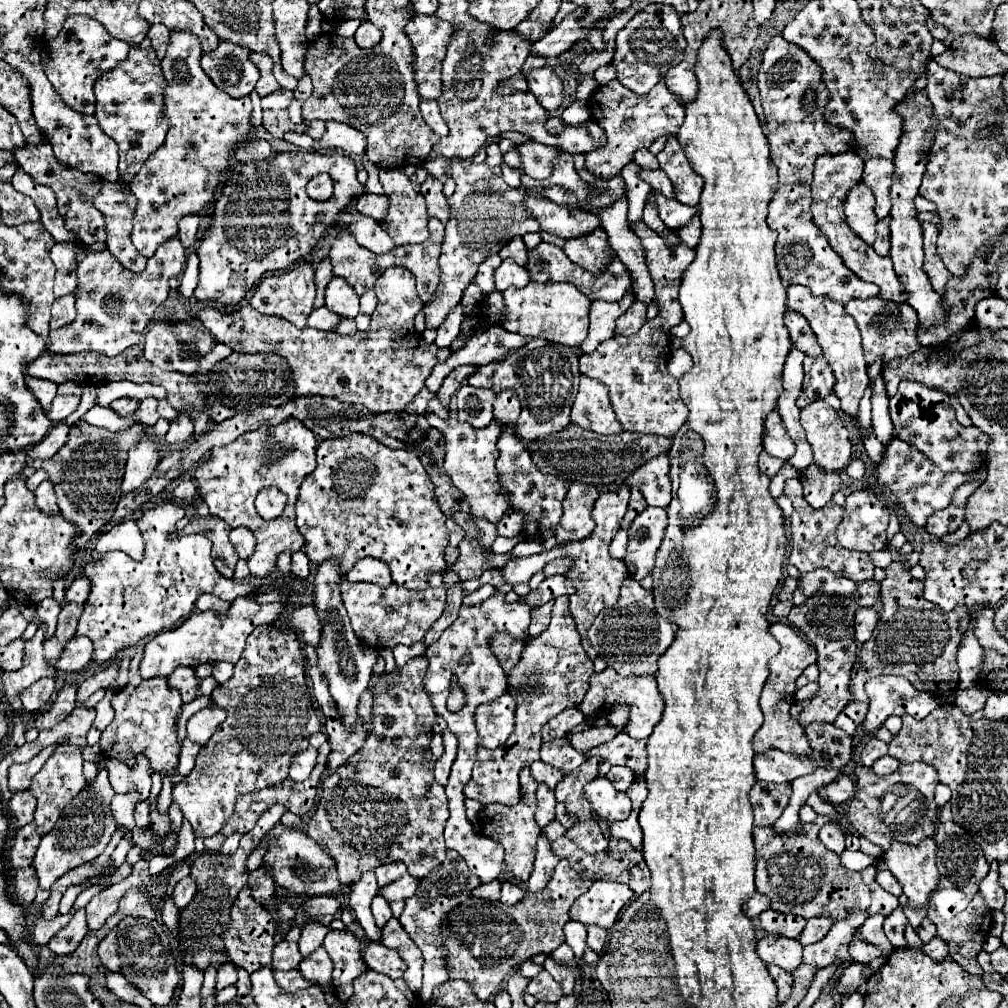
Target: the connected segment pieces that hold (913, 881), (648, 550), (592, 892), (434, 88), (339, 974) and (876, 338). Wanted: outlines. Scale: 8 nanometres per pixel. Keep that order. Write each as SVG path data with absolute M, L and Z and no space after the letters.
M922 839L922 843L918 843L918 845L908 845L908 843L892 841L892 847L882 855L886 867L898 879L898 883L904 889L904 895L908 897L908 903L904 907L904 913L906 913L906 917L908 917L908 921L910 921L910 925L914 929L918 929L918 925L926 917L928 895L936 889L938 879L940 879L934 857L936 857L936 843L934 843L934 839Z
M646 507L628 529L628 555L624 559L632 579L642 581L654 569L656 551L666 529L666 511L660 507Z
M594 881L592 887L576 899L576 903L570 909L570 919L588 925L598 927L612 927L618 911L630 903L634 897L630 887L624 887L622 883L608 883L608 881Z
M412 17L404 31L414 49L418 95L422 101L436 101L442 95L440 63L452 37L452 25L438 17Z
M330 931L324 939L324 947L334 961L332 987L342 1003L354 993L352 981L364 973L362 945L350 931Z
M878 297L872 299L852 299L846 303L846 313L854 317L860 333L862 333L862 349L866 363L872 363L876 357L884 357L884 361L894 357L908 357L916 349L920 349L920 343L916 343L916 321L918 315L908 303L884 303Z

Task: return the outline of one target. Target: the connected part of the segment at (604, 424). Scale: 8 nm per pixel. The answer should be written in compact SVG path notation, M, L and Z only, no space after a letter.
M586 375L580 379L580 389L572 405L572 421L582 429L602 435L622 433L622 425L616 419L608 399L608 387Z

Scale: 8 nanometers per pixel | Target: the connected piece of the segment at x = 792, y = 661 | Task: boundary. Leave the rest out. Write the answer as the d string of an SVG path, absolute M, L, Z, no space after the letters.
M774 623L774 625L770 625L770 633L780 643L780 653L776 657L772 657L768 663L770 673L768 673L768 679L766 679L766 685L764 685L764 691L760 697L764 725L760 727L760 731L754 737L754 751L766 753L770 749L778 749L778 751L784 751L790 755L812 755L812 749L806 739L804 729L800 727L798 721L794 721L790 717L790 707L795 701L796 679L808 665L816 663L816 651L790 625Z

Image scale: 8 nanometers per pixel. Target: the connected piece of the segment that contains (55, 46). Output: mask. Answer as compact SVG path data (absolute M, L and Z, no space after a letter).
M72 15L66 19L62 31L56 39L44 41L42 49L42 69L58 95L72 107L74 111L80 111L84 115L94 113L94 95L92 95L92 83L112 67L116 67L120 61L126 59L130 45L112 37L104 25L96 19L90 19L86 15Z

